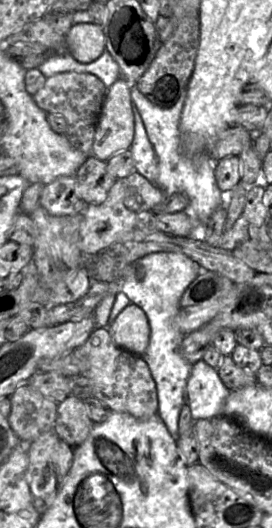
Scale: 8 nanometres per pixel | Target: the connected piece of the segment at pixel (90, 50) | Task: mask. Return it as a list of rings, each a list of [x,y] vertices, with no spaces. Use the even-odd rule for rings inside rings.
[[[96,23],[74,24],[65,36],[67,52],[82,63],[95,61],[106,50],[106,35]]]

